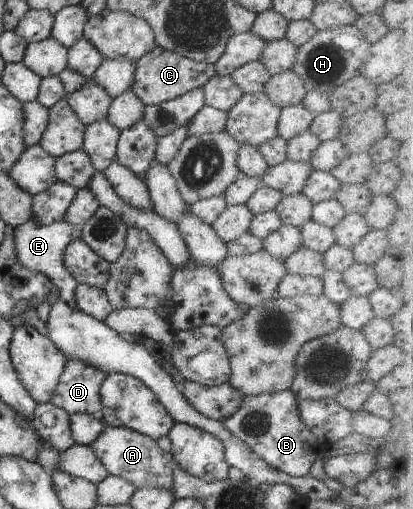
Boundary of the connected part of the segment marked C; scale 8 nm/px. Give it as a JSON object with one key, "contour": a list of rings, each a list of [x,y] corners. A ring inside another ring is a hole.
{"contour":[[[158,45],[135,64],[136,69],[134,69],[134,79],[130,90],[140,99],[144,107],[172,100],[192,89],[200,89],[216,75],[215,66],[212,64],[192,61]]]}

